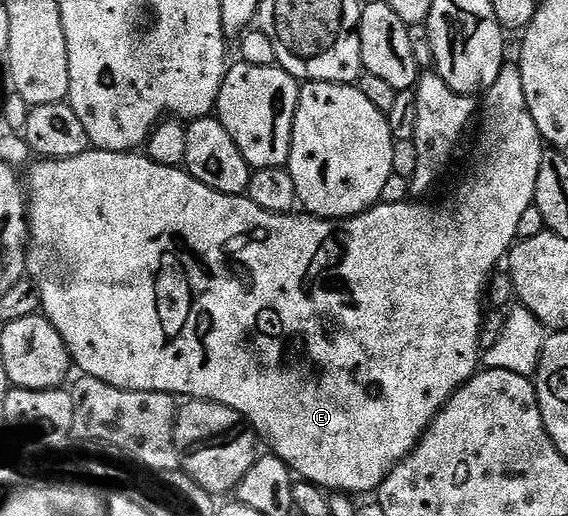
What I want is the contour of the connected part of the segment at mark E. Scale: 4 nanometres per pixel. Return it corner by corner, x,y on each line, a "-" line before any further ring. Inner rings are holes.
506,63
506,64
505,64
505,65
504,65
504,66
503,66
503,67
502,67
502,71
498,71
498,79
494,79
494,87
490,87
490,88
489,88
489,89
488,89
488,91
487,91
487,93
485,93
485,94
483,94
483,97
482,97
482,112
481,112
481,113
480,113
480,114
479,114
479,117
478,117
478,125
479,125
479,121
480,121
480,125
481,125
481,127
482,127
482,128
484,128
484,130
482,130
482,131
481,131
481,133
480,133
480,141
481,141
481,143
482,143
482,144
484,144
484,166
482,166
482,167
481,167
481,169
480,169
480,170
478,170
478,171
477,171
477,173
476,173
476,174
474,174
474,175
473,175
473,177
472,177
472,178
470,178
470,179
469,179
469,181
464,181
464,182
462,182
462,183
461,183
461,185
460,185
460,190
458,190
458,191
457,191
457,193
456,193
456,194
454,194
454,195
453,195
453,197
452,197
452,201
448,201
448,202
446,202
446,203
445,203
445,205
423,205
423,203
422,203
422,202
420,202
420,201
423,201
423,200
420,200
420,199
407,199
407,200
404,200
404,201
402,201
402,202
386,202
386,203
377,203
377,204
375,204
375,205
373,205
373,206
372,206
372,208
371,208
371,209
367,209
367,210
366,210
366,211
365,211
365,212
364,212
364,213
360,213
360,214
359,214
359,215
358,215
358,216
357,216
357,217
342,217
342,218
339,218
339,219
329,219
329,218
326,218
326,217
314,217
314,216
311,216
311,215
309,215
309,214
308,214
308,213
307,213
307,212
304,212
304,211
293,211
293,212
290,212
290,213
271,213
271,212
270,212
270,211
262,211
262,207
258,207
258,203
254,203
254,202
253,202
253,201
251,201
251,200
250,200
250,198
249,198
249,197
248,197
248,196
246,196
246,195
245,195
245,196
242,196
242,197
231,197
231,196
230,196
230,195
222,195
222,191
214,191
214,190
213,190
213,189
211,189
211,188
210,188
210,187
206,187
206,183
198,183
198,179
194,179
194,178
193,178
193,177
192,177
192,176
190,176
190,175
189,175
189,174
188,174
188,170
187,170
187,169
185,169
185,168
183,168
183,167
177,167
177,166
175,166
175,165
159,165
159,163
158,163
158,162
156,162
156,161
154,161
154,160
151,160
151,159
149,159
149,158
148,158
148,157
147,157
147,156
144,156
144,155
141,155
141,157
136,157
136,156
140,156
140,155
129,155
129,154
128,154
128,153
127,153
127,152
125,152
125,153
106,153
106,152
103,152
103,151
89,151
89,152
87,152
87,153
83,153
83,154
82,154
82,155
78,155
78,156
77,156
77,157
71,157
71,158
70,158
70,159
66,159
66,160
65,160
65,161
50,161
50,160
47,160
47,159
40,159
40,160
37,160
37,161
36,161
36,162
35,162
35,164
33,164
33,165
32,165
32,166
31,166
31,168
29,168
29,169
28,169
28,170
27,170
27,172
28,172
28,171
29,171
29,173
28,173
28,179
27,179
27,175
26,175
26,200
27,200
27,202
28,202
28,236
29,236
29,238
28,238
28,248
27,248
27,250
26,250
26,273
27,273
27,276
28,276
28,277
29,277
29,278
30,278
30,279
31,279
31,281
32,281
32,283
33,283
33,284
34,284
34,285
35,285
35,286
36,286
36,294
38,294
38,296
39,296
39,297
40,297
40,308
41,308
41,310
42,310
42,313
43,313
43,316
45,316
45,317
47,317
47,319
48,319
48,321
49,321
49,322
50,322
50,323
54,323
54,327
55,327
55,328
56,328
56,330
57,330
57,331
58,331
58,335
62,335
62,339
63,339
63,340
64,340
64,341
65,341
65,342
66,342
66,343
67,343
67,345
68,345
68,354
69,354
69,355
71,355
71,357
72,357
72,363
73,363
73,366
75,366
75,368
76,368
76,369
77,369
77,370
79,370
79,369
80,369
80,370
79,370
79,372
80,372
80,373
81,373
81,374
83,374
83,376
86,376
86,377
93,377
93,378
94,378
94,379
102,379
102,383
110,383
110,387
118,387
118,388
119,388
119,389
125,389
125,390
126,390
126,391
158,391
158,392
159,392
159,393
171,393
171,394
173,394
173,395
175,395
175,396
176,396
176,397
177,397
177,398
180,398
180,399
195,399
195,400
197,400
197,401
213,401
213,402
214,402
214,403
218,403
218,404
219,404
219,405
225,405
225,406
226,406
226,407
230,407
230,408
231,408
231,409
233,409
233,410
234,410
234,411
238,411
238,412
239,412
239,413
241,413
241,414
242,414
242,415
243,415
243,417
244,417
244,418
246,418
246,420
248,420
248,422
250,422
250,423
251,423
251,424
252,424
252,428
253,428
253,429
255,429
255,430
256,430
256,432
257,432
257,434
259,434
259,436
260,436
260,437
261,437
261,438
263,438
263,440
264,440
264,437
265,437
265,439
266,439
266,440
268,440
268,446
267,446
267,448
268,448
268,449
269,449
269,450
271,450
271,452
273,452
273,453
275,453
275,454
276,454
276,456
277,456
277,457
280,457
280,458
281,458
281,459
282,459
282,460
284,460
284,462
285,462
285,463
287,463
287,464
288,464
288,467
289,467
289,469
291,469
291,470
292,470
292,472
293,472
293,474
295,474
295,476
296,476
296,477
297,477
297,478
300,478
300,479
303,479
303,480
305,480
305,481
312,481
312,482
313,482
313,483
315,483
315,485
318,485
318,486
320,486
320,488
321,488
321,489
323,489
323,490
325,490
325,491
334,491
334,490
338,490
338,491
341,491
341,492
343,492
343,493
347,493
347,494
349,494
349,495
357,495
357,494
356,494
356,493
368,493
368,492
370,492
370,491
371,491
371,489
372,489
372,492
373,492
373,491
376,491
376,490
379,490
379,488
380,488
380,485
381,485
381,483
382,483
382,482
384,482
384,477
385,477
385,476
386,476
386,475
387,475
387,473
388,473
388,472
389,472
389,470
391,470
391,469
392,469
392,466
393,466
393,465
397,465
397,463
399,463
399,461
400,461
400,460
401,460
401,459
402,459
402,458
404,458
404,456
406,456
406,454
407,454
407,453
411,453
411,451
412,451
412,448
413,448
413,447
415,447
415,445
416,445
416,444
418,444
418,442
420,442
420,436
422,436
422,435
423,435
423,434
424,434
424,433
425,433
425,432
426,432
426,431
427,431
427,430
428,430
428,424
429,424
429,423
431,423
431,421
433,421
433,420
434,420
434,419
435,419
435,418
436,418
436,414
437,414
437,413
439,413
439,411
440,411
440,409
441,409
441,408
442,408
442,407
443,407
443,405
444,405
444,404
446,404
446,402
447,402
447,401
448,401
448,400
449,400
449,398
451,398
451,397
452,397
452,396
453,396
453,394
455,394
455,393
456,393
456,392
457,392
457,391
458,391
458,390
459,390
459,389
460,389
460,388
461,388
461,387
462,387
462,386
463,386
463,385
464,385
464,384
465,384
465,383
466,383
466,382
468,382
468,380
470,380
470,378
471,378
471,377
473,377
473,375
475,375
475,373
476,373
476,372
478,372
478,366
479,366
479,365
480,365
480,364
481,364
481,361
482,361
482,344
481,344
481,345
480,345
480,328
482,328
482,327
483,327
483,325
484,325
484,299
485,299
485,303
486,303
486,294
487,294
487,293
488,293
488,292
489,292
489,289
490,289
490,282
491,282
491,281
492,281
492,279
493,279
493,276
494,276
494,274
495,274
495,273
496,273
496,272
497,272
497,269
498,269
498,268
496,268
496,264
498,264
498,263
499,263
499,261
500,261
500,264
501,264
501,262
503,262
503,261
504,261
504,260
505,260
505,258
507,258
507,256
508,256
508,254
509,254
509,252
510,252
510,250
511,250
511,248
512,248
512,246
513,246
513,245
515,245
515,244
516,244
516,242
517,242
517,240
518,240
518,238
517,238
517,235
516,235
516,232
517,232
517,231
518,231
518,223
519,223
519,222
520,222
520,221
521,221
521,220
522,220
522,214
523,214
523,213
524,213
524,212
526,212
526,207
530,207
530,206
531,206
531,205
533,205
533,204
534,204
534,202
535,202
535,199
536,199
536,188
537,188
537,187
538,187
538,167
542,167
542,159
543,159
543,158
544,158
544,155
545,155
545,152
546,152
546,142
545,142
545,140
544,140
544,138
543,138
543,137
541,137
541,135
540,135
540,132
539,132
539,131
538,131
538,123
534,123
534,115
530,115
530,107
526,107
526,91
522,91
522,71
521,71
521,70
520,70
520,66
519,66
519,64
516,64
516,63

